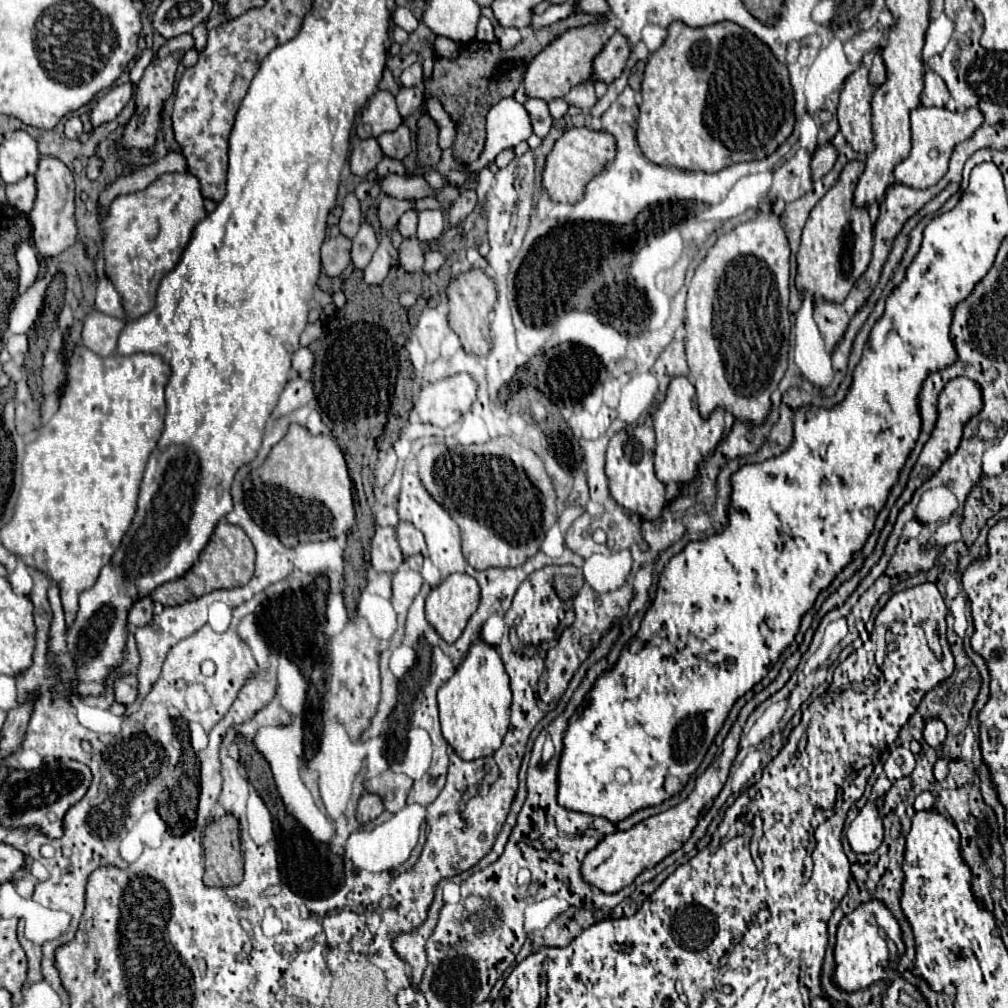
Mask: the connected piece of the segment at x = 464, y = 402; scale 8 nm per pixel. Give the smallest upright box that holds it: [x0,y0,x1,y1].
[414,374,476,426]

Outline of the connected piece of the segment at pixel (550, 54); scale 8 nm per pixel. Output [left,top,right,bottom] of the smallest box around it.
[522,22,616,102]

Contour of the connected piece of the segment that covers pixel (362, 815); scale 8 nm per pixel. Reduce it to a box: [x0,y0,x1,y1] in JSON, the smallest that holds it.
[356,792,384,824]

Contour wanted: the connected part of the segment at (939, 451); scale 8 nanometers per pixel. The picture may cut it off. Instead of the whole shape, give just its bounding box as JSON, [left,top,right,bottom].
[854,378,982,576]

